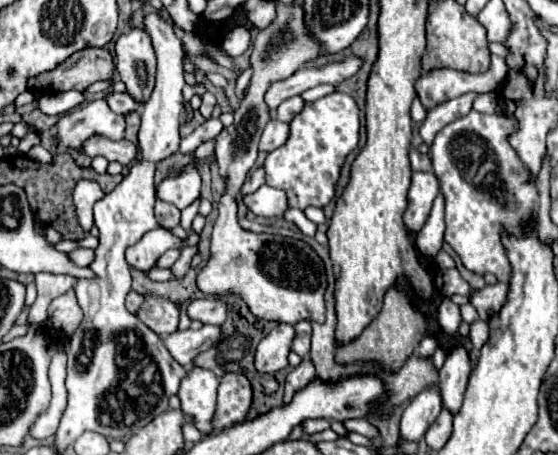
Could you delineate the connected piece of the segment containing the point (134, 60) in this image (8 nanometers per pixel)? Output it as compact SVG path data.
M132 27L128 33L120 35L116 41L116 71L136 101L144 103L150 99L154 89L156 55L150 35L144 29Z

